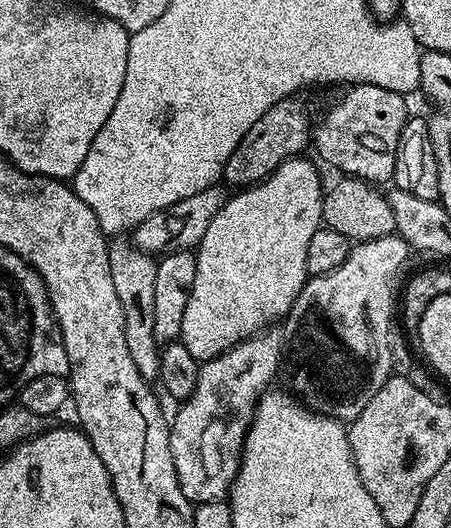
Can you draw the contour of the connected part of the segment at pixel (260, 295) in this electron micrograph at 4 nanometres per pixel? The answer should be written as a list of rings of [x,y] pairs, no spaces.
[[[297,157],[295,159],[287,159],[282,165],[278,165],[278,169],[273,171],[267,179],[261,179],[259,183],[253,186],[237,190],[233,194],[236,195],[233,199],[232,196],[225,198],[222,209],[218,209],[218,214],[215,215],[214,221],[210,221],[210,226],[206,228],[206,237],[202,237],[200,246],[195,248],[196,272],[194,273],[194,289],[188,291],[186,313],[182,317],[179,342],[184,343],[186,349],[190,349],[190,353],[197,361],[213,359],[224,354],[231,347],[242,342],[243,339],[249,339],[251,335],[258,335],[261,331],[271,328],[276,325],[279,319],[281,322],[291,311],[298,293],[310,278],[308,266],[306,265],[306,249],[310,245],[310,237],[314,237],[314,233],[320,230],[322,226],[324,192],[325,188],[323,186],[320,187],[320,175],[316,172],[315,165],[308,160],[308,157]]]

